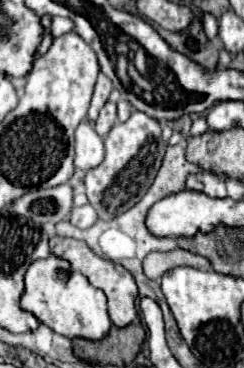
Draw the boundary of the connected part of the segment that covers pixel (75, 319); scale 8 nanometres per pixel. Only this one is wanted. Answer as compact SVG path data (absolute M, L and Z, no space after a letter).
M57 256L35 260L27 268L21 308L31 312L39 322L49 326L57 334L63 334L67 338L101 340L111 328L105 294L99 288L95 288L81 272L73 270L67 260L61 260Z

